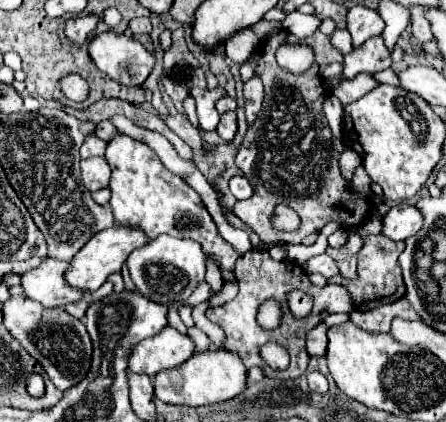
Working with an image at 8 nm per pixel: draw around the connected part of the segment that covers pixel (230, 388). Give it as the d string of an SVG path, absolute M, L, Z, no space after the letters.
M207 350L207 352L193 354L179 368L159 372L155 376L153 388L155 388L155 398L165 404L205 406L205 404L215 404L235 398L235 394L245 390L245 384L247 384L247 368L243 366L237 354L231 354L229 350L215 350L215 352Z

